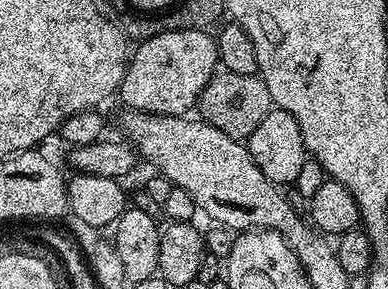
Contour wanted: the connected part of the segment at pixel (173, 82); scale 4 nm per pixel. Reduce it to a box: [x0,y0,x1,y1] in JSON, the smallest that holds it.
[118,28,218,116]

